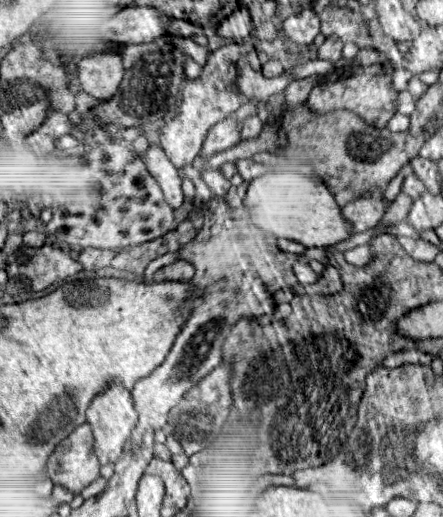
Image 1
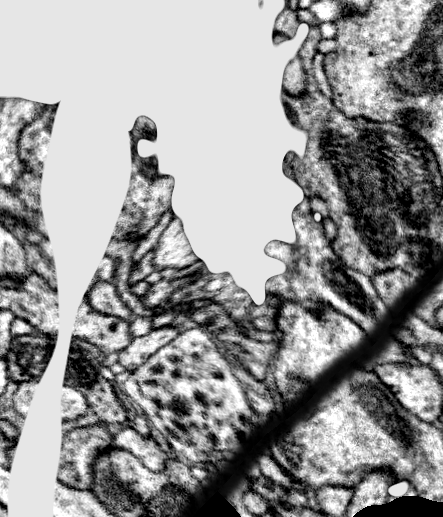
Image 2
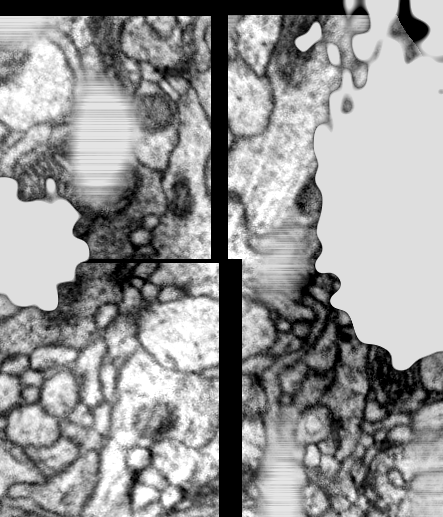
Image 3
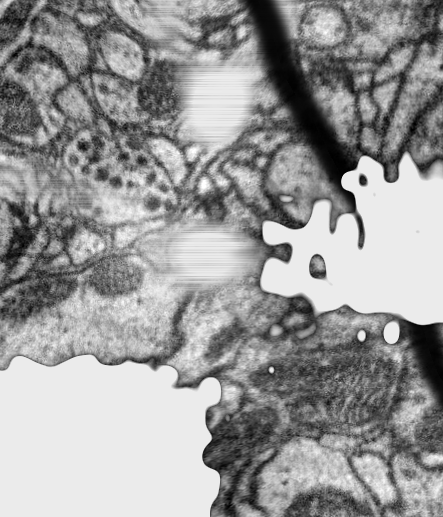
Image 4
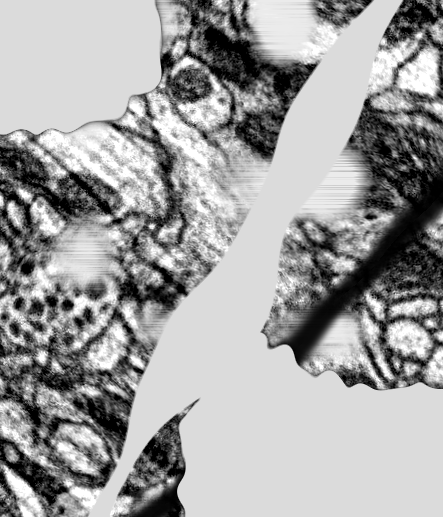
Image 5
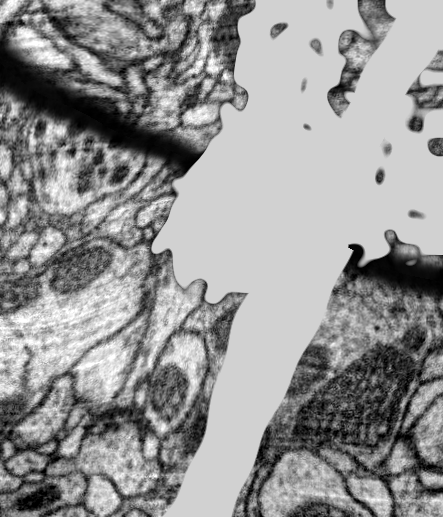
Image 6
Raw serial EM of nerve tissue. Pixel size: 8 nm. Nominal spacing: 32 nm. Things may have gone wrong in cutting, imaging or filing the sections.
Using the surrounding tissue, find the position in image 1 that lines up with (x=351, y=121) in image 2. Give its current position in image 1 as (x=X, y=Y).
(x=362, y=378)

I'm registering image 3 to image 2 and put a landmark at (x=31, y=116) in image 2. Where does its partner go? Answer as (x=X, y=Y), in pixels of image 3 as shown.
(x=177, y=447)

